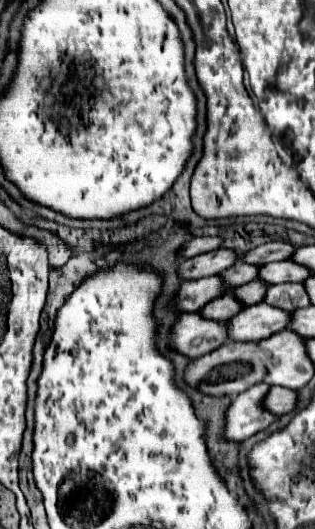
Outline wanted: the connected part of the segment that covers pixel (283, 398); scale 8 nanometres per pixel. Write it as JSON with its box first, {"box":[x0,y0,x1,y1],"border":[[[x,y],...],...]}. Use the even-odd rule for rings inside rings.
{"box":[264,387,298,415],"border":[[[272,387],[264,399],[264,407],[276,415],[294,411],[296,403],[298,403],[298,393],[294,389],[286,389],[286,387]]]}

